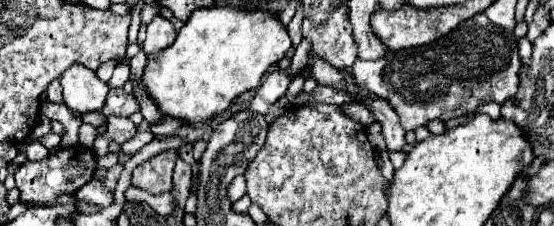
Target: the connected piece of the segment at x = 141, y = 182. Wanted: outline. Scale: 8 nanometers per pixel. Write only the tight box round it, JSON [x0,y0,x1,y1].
[133,151,177,195]

